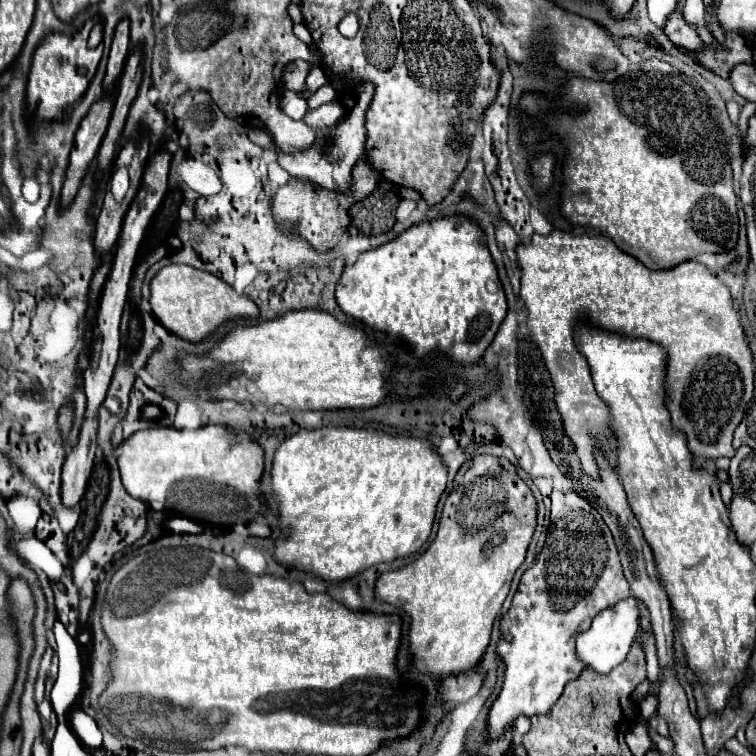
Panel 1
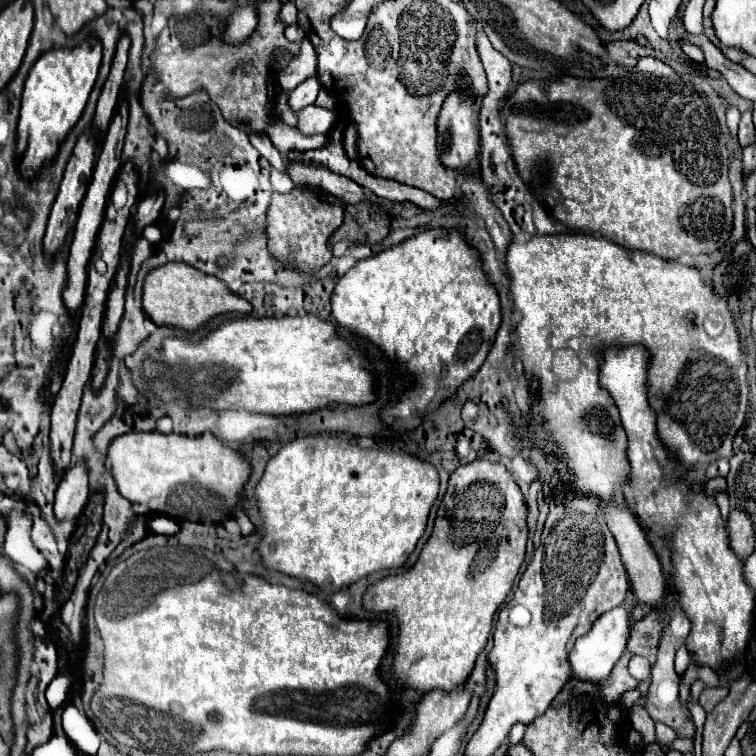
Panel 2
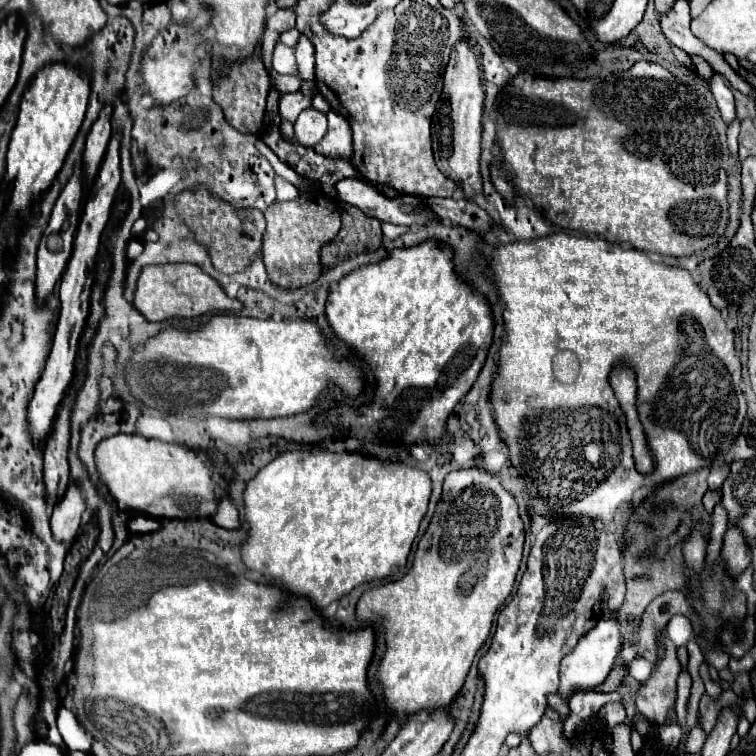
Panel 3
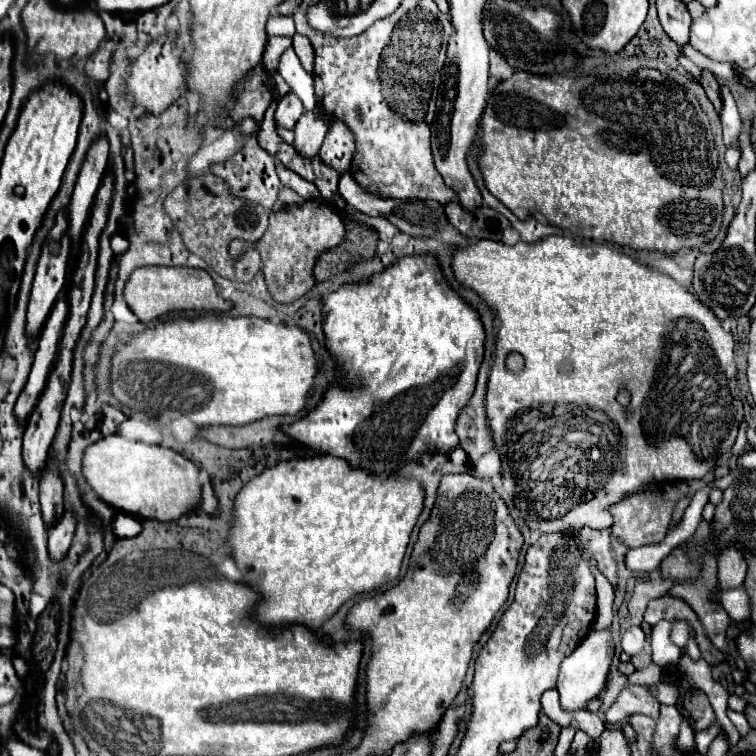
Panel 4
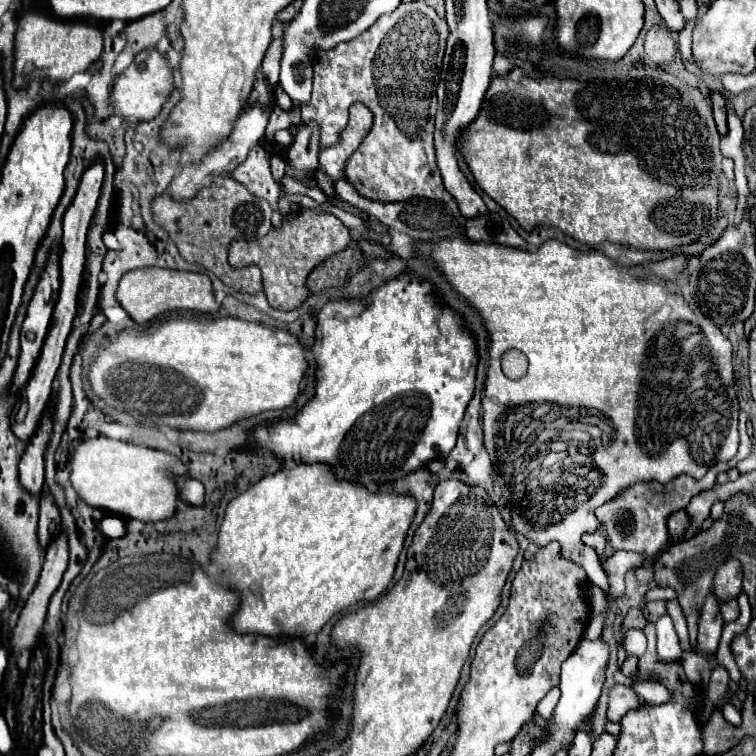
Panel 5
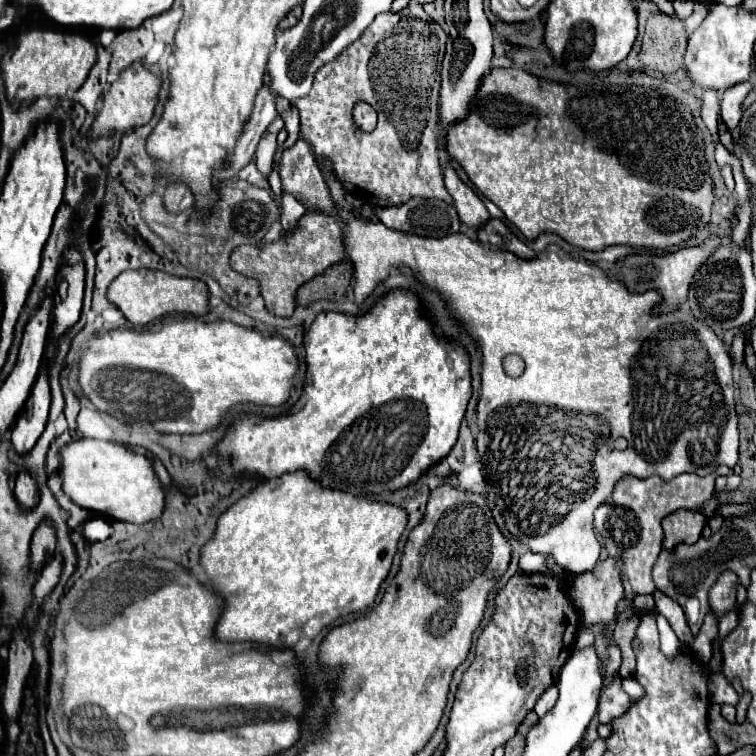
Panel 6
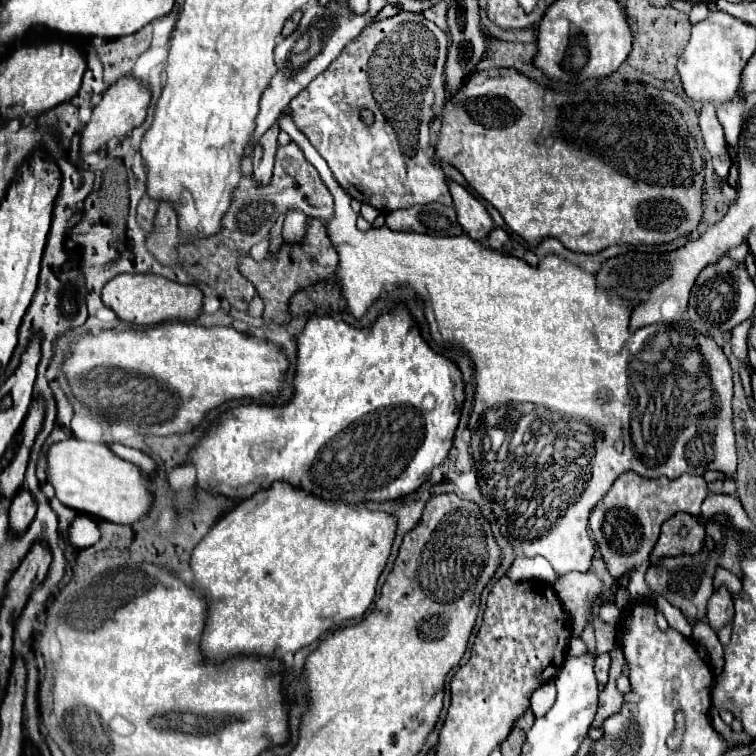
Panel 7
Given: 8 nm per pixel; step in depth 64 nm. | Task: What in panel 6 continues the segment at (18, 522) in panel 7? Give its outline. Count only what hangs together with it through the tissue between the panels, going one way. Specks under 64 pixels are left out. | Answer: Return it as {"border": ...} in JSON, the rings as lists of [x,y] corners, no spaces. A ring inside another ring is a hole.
{"border":[[[30,470],[18,472],[16,476],[16,500],[20,500],[20,504],[24,504],[26,508],[34,506],[40,500],[40,490],[36,484],[36,478]]]}

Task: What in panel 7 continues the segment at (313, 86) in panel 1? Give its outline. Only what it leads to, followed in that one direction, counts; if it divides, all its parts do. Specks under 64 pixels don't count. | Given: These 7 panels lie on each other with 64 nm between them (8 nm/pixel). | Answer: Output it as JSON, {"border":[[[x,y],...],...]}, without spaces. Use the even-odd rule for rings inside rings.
{"border":[[[274,124],[254,146],[252,176],[260,186],[266,186],[272,178],[274,156],[278,150],[278,132],[280,132],[280,126]]]}

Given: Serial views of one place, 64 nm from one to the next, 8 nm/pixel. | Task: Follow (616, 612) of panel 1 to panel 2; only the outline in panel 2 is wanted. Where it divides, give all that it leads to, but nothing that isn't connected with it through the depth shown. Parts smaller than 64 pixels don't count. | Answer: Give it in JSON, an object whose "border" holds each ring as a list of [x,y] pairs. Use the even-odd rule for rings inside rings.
{"border":[[[618,606],[610,612],[604,612],[592,624],[592,628],[576,640],[576,646],[570,652],[570,666],[572,666],[574,678],[594,682],[594,680],[600,680],[600,678],[608,676],[610,670],[614,668],[614,664],[626,652],[626,644],[628,644],[628,638],[630,638],[630,628],[632,628],[632,614],[624,606]]]}

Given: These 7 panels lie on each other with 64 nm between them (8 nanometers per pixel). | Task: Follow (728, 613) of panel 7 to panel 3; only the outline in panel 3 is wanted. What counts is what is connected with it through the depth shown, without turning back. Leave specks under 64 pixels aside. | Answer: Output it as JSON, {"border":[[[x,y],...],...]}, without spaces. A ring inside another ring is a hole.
{"border":[[[738,526],[726,530],[724,546],[722,546],[722,558],[726,560],[726,564],[734,576],[740,576],[744,572],[744,568],[750,564],[752,554],[750,554],[750,548],[746,544],[744,532]]]}

